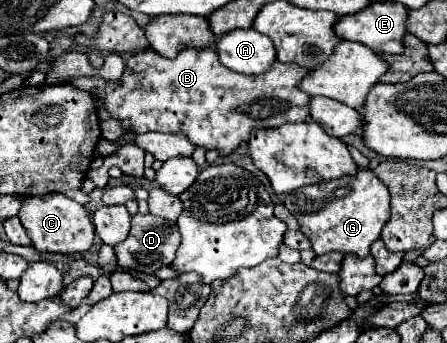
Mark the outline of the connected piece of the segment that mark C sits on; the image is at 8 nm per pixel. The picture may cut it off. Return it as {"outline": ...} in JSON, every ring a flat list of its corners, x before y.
{"outline":[[49,192,41,196,25,196,23,206,19,210,19,218,39,252,53,254,83,254,93,246,95,226,87,212,87,208,79,202,73,202,65,194]]}

